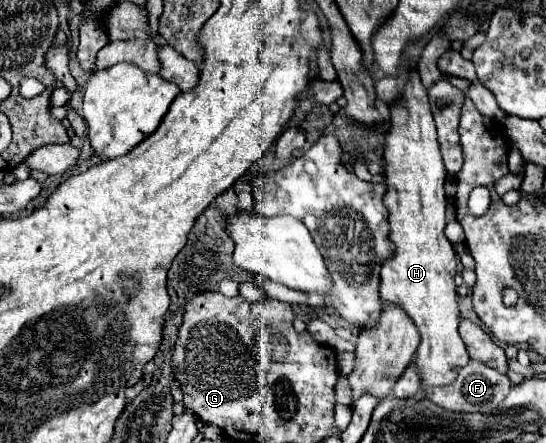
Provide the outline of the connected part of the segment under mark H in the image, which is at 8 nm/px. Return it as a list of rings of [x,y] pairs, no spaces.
[[[417,72],[405,86],[403,100],[391,104],[391,132],[385,142],[385,164],[387,194],[383,200],[389,212],[389,242],[393,244],[393,254],[381,264],[379,294],[381,300],[403,306],[421,334],[421,344],[413,358],[421,370],[421,382],[425,386],[449,384],[455,380],[455,366],[467,364],[469,354],[457,332],[459,306],[453,284],[457,268],[455,252],[443,234],[447,204],[443,184],[447,170],[439,156],[427,90]]]

